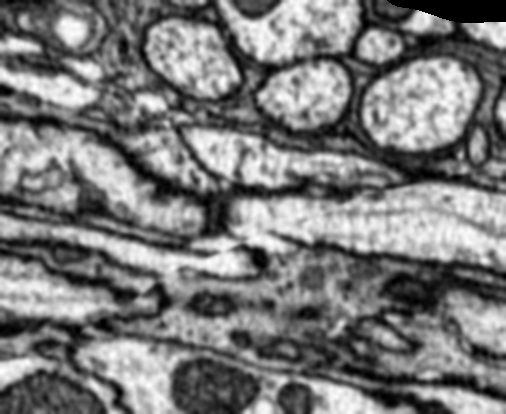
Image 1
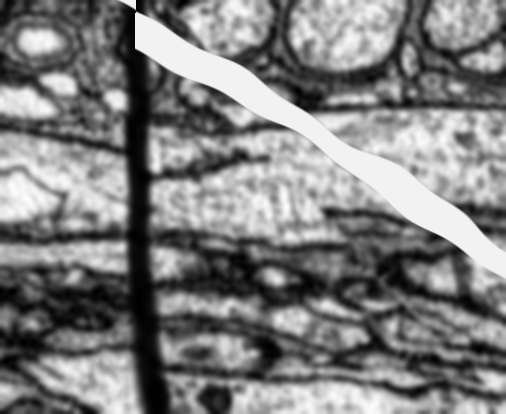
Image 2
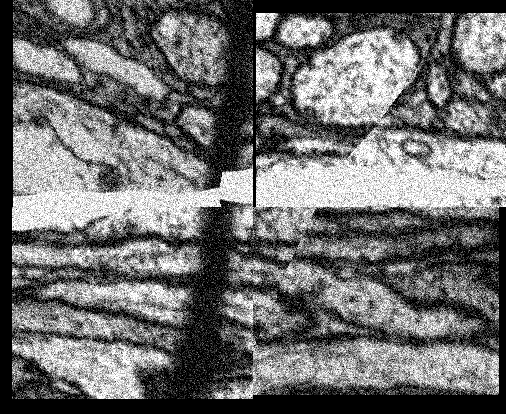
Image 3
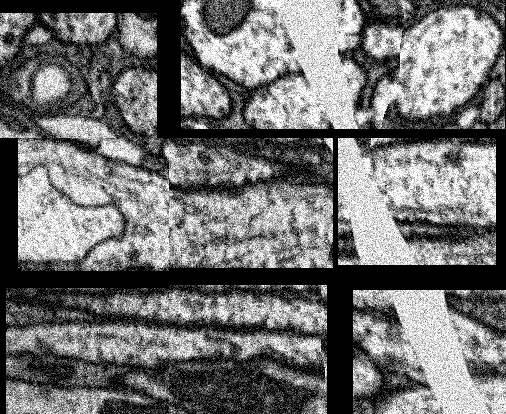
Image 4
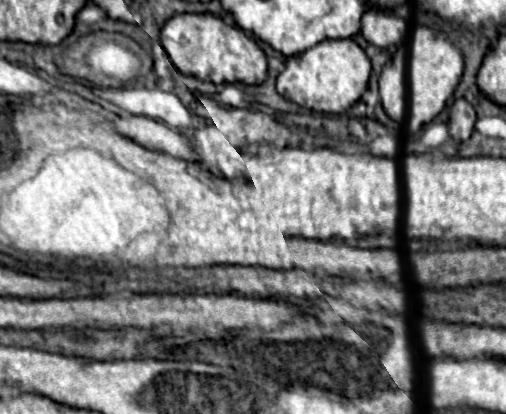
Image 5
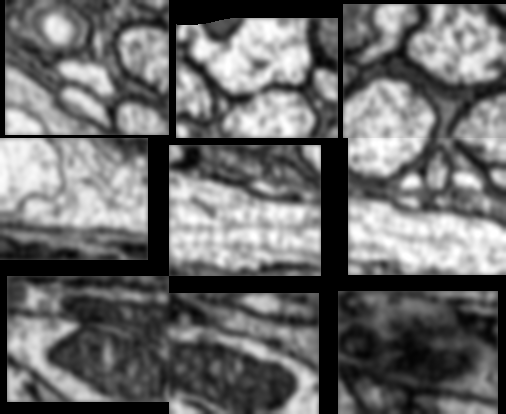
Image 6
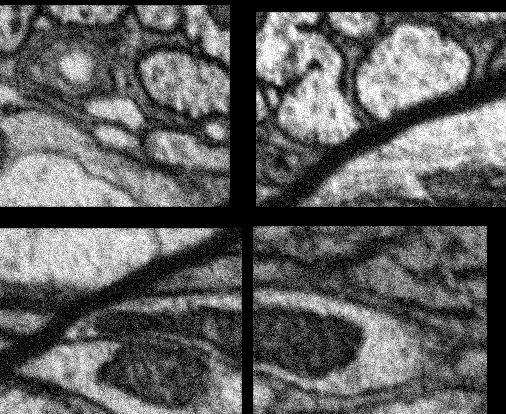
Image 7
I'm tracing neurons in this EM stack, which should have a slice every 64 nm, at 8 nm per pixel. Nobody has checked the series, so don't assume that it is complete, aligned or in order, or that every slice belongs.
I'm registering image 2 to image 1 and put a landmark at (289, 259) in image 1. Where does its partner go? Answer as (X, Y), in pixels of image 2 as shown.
(209, 252)

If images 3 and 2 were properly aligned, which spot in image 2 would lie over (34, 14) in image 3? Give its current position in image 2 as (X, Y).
(11, 54)

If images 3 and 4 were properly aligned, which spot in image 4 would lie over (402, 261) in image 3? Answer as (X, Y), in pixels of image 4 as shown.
(486, 298)

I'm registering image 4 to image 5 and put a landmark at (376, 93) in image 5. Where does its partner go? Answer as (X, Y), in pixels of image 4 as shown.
(366, 112)

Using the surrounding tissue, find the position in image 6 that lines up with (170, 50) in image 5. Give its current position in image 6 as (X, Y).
(122, 55)

